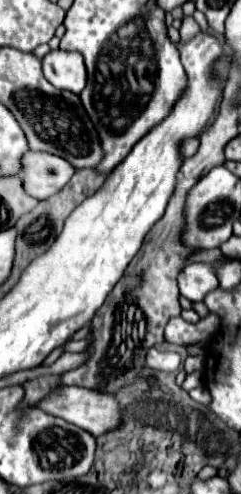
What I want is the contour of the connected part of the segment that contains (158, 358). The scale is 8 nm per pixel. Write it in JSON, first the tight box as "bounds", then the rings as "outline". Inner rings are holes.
{"bounds":[146,347,178,371],"outline":[[[150,347],[148,355],[146,355],[146,363],[152,369],[160,369],[160,371],[178,371],[178,355],[176,353],[160,353],[156,347]]]}

